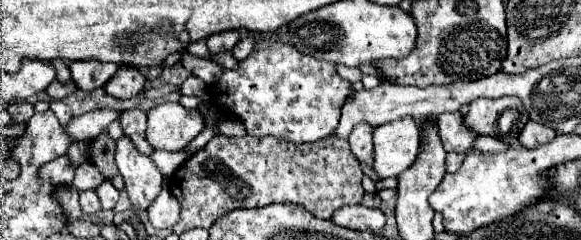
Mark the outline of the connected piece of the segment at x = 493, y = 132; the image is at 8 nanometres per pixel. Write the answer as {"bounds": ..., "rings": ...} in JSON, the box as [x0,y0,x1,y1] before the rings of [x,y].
{"bounds":[463,96,529,144],"rings":[[[505,96],[497,100],[479,98],[469,104],[463,124],[483,136],[501,138],[505,144],[517,144],[521,128],[529,122],[529,114],[519,98]]]}

